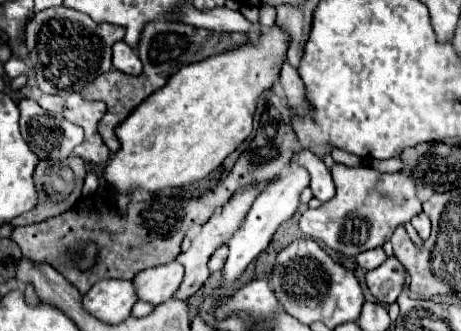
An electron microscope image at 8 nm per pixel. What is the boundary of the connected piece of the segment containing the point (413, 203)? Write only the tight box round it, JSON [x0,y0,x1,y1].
[300,164,422,256]

